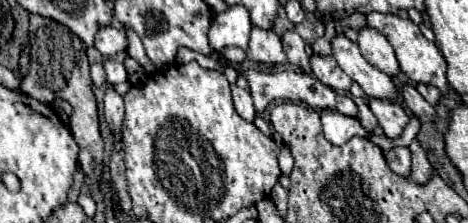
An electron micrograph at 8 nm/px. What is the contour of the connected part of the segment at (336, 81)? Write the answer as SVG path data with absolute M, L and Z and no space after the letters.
M311 54L309 62L311 62L311 68L313 68L313 76L319 78L325 86L329 86L337 92L349 92L353 80L339 68L339 64L335 62L333 56Z

